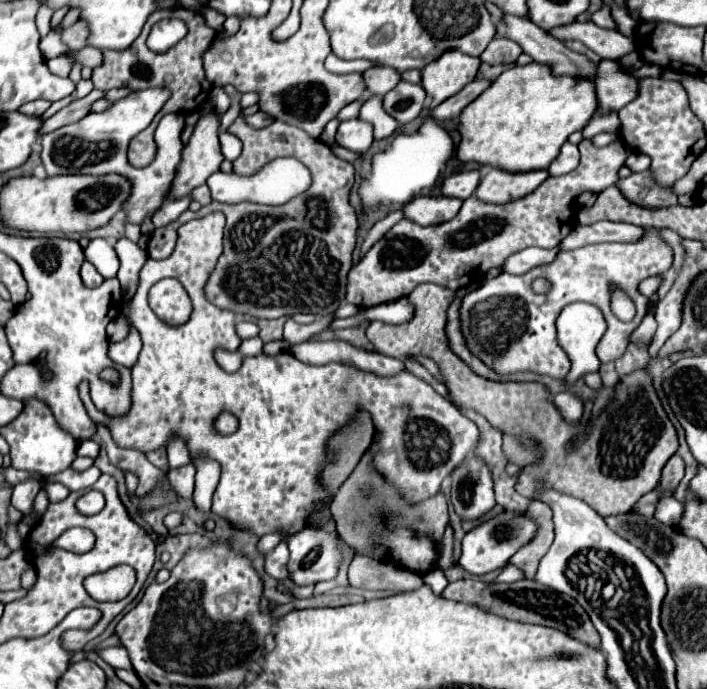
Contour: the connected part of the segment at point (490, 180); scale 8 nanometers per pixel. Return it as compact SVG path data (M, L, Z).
M492 168L482 176L474 196L488 204L506 204L534 192L548 178L546 170L526 172L526 174L508 174L504 170Z

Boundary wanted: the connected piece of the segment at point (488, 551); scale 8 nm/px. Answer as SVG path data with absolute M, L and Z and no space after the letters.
M504 512L492 520L488 520L486 524L480 524L478 528L474 528L472 532L468 532L462 540L462 556L460 556L460 566L474 574L474 576L482 576L488 574L492 570L504 568L508 564L508 560L516 554L516 550L520 546L524 546L532 534L536 532L534 522L528 522L528 518L524 514L514 514L514 512Z

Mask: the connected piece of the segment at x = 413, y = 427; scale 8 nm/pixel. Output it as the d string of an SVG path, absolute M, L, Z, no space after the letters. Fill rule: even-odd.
M212 212L212 214L204 216L204 218L190 220L190 222L182 224L182 226L178 228L178 246L176 246L176 250L174 250L172 256L168 256L168 258L164 258L164 260L154 260L154 258L148 258L148 260L146 260L144 270L140 270L138 290L136 290L136 294L134 294L134 298L132 298L132 302L130 302L130 316L132 316L132 322L134 322L134 326L138 328L138 332L142 332L142 344L144 344L144 346L142 346L142 352L140 352L140 358L138 358L138 362L136 362L134 368L132 368L132 406L130 406L130 410L128 410L124 416L110 416L110 414L106 414L106 412L102 412L102 410L98 410L98 408L94 406L94 402L92 402L92 398L90 398L90 386L88 386L88 382L82 382L82 384L80 384L80 398L82 398L82 402L84 402L86 410L88 410L88 416L90 416L96 424L106 426L106 428L110 430L110 434L112 434L112 440L114 440L116 446L120 446L120 448L138 450L138 452L142 452L142 454L148 454L148 452L156 452L156 450L166 450L172 440L182 440L182 442L186 444L186 448L188 448L192 460L196 460L196 458L216 460L216 462L222 466L222 476L220 476L220 482L218 482L218 486L216 486L216 490L214 490L214 496L212 496L212 512L218 514L220 518L224 518L232 530L246 530L246 532L250 532L250 534L254 534L254 536L264 536L264 534L270 534L270 532L284 532L284 534L292 536L292 534L296 534L296 532L300 532L300 530L304 530L304 528L308 526L308 516L310 516L318 506L328 504L328 502L332 500L332 496L330 496L330 494L326 492L326 488L322 486L322 468L326 466L326 462L328 462L328 458L330 458L330 454L332 454L328 442L330 442L330 438L332 438L334 434L338 434L342 428L350 426L360 410L370 412L372 426L374 426L374 430L376 430L376 434L378 434L376 442L374 442L372 448L370 448L374 470L376 470L378 474L382 474L382 476L386 478L386 482L390 482L392 486L396 486L398 492L402 494L402 498L404 498L408 504L418 504L418 502L422 502L422 500L426 500L426 498L436 496L436 494L440 492L442 480L448 478L448 474L452 474L452 470L454 470L456 466L460 466L460 462L464 462L464 458L470 458L470 456L474 454L474 450L476 450L476 446L478 446L478 442L480 442L480 438L482 438L482 432L480 432L480 428L478 428L470 418L466 418L458 408L454 408L444 396L440 396L440 394L438 394L428 382L424 382L422 378L410 374L408 370L402 370L402 372L398 372L396 376L376 376L376 374L370 374L370 372L366 372L366 370L360 370L360 368L356 368L356 366L352 366L352 364L342 364L342 362L330 362L330 364L326 364L326 366L310 366L310 364L300 362L300 360L298 360L294 354L290 354L290 352L280 352L280 354L276 354L276 356L260 354L260 356L244 358L242 368L240 368L238 372L232 372L232 374L224 372L224 370L218 366L218 362L216 362L216 358L214 358L214 352L216 352L218 348L226 348L226 350L232 352L232 350L236 350L236 348L240 346L240 342L242 342L242 340L236 336L236 332L234 332L236 316L234 316L232 312L228 312L228 310L218 310L216 306L212 306L212 304L206 300L204 290L202 290L204 284L206 284L206 278L208 278L210 270L216 266L216 260L218 260L218 256L222 254L222 232L224 232L224 214L222 214L222 212ZM162 278L176 278L176 280L180 280L182 286L186 288L190 300L192 300L194 312L192 312L190 320L188 320L184 326L180 326L180 328L172 328L172 326L166 326L164 322L160 322L160 320L156 318L156 314L150 310L150 306L148 306L148 290L150 290L158 280L162 280ZM222 412L230 412L230 414L234 414L234 416L238 418L238 430L236 430L236 432L232 432L232 434L220 434L220 432L216 430L214 420L216 420Z

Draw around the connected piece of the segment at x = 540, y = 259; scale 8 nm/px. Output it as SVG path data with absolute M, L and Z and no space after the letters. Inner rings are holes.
M552 248L552 250L522 250L522 252L516 252L504 262L504 272L524 274L534 266L552 262L556 252L558 252L556 248Z

